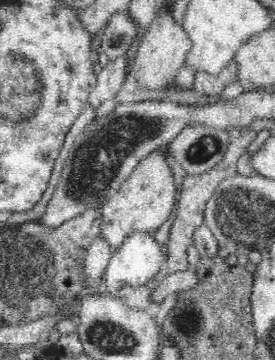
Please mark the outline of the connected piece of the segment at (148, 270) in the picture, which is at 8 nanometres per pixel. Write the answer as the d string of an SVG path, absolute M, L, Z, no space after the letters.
M136 231L110 253L104 269L109 293L115 294L123 284L146 284L158 273L164 261L164 251L152 232Z

